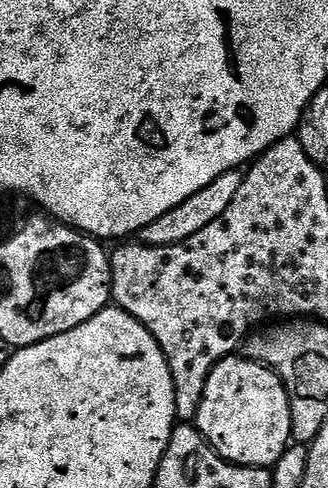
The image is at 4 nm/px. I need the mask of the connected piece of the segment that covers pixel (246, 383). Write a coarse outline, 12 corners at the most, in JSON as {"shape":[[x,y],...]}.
{"shape":[[242,354],[208,374],[196,427],[230,464],[292,440],[278,373]]}

